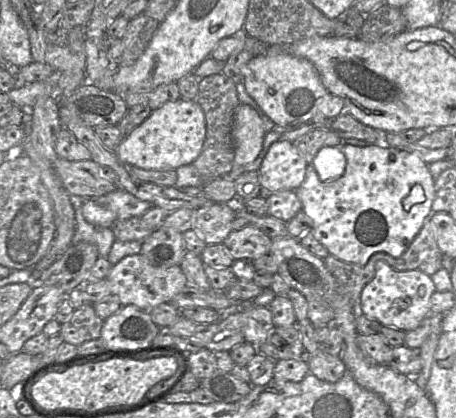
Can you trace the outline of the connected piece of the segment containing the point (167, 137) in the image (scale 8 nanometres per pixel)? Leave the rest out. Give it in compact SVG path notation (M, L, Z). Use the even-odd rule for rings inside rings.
M180 98L152 110L140 125L122 139L115 153L122 162L145 170L175 170L193 163L200 155L205 133L205 117L199 104Z

